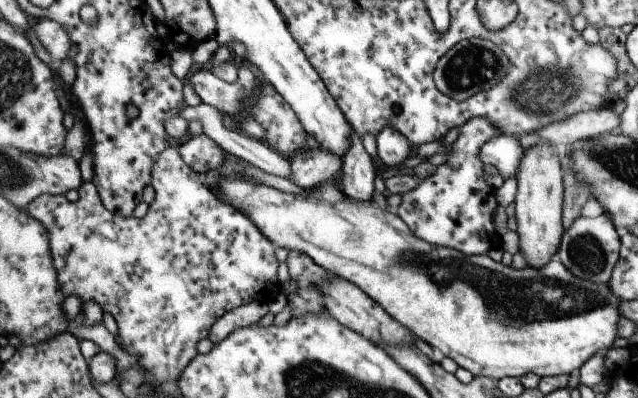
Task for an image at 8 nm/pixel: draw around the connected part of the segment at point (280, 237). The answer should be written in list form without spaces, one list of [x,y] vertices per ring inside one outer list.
[[[223,179],[218,188],[212,189],[215,195],[226,204],[232,205],[239,211],[249,216],[254,224],[263,232],[263,235],[270,239],[278,247],[283,247],[287,251],[297,250],[301,253],[312,257],[321,267],[324,267],[335,276],[339,276],[344,280],[349,280],[357,284],[372,300],[385,308],[397,321],[400,321],[405,327],[408,327],[422,341],[429,344],[433,350],[441,351],[447,357],[454,360],[460,367],[468,370],[474,378],[479,376],[487,376],[497,380],[503,378],[514,377],[520,378],[527,374],[535,374],[538,376],[558,376],[565,374],[566,376],[577,369],[583,362],[586,362],[595,352],[604,353],[609,349],[612,341],[618,337],[616,333],[616,325],[618,324],[619,313],[617,305],[620,302],[608,288],[608,284],[596,284],[581,278],[575,277],[561,262],[557,259],[548,261],[543,268],[534,268],[527,266],[523,269],[515,269],[511,266],[505,266],[501,262],[493,261],[491,257],[468,256],[462,251],[445,247],[436,246],[426,242],[420,238],[418,234],[407,225],[406,221],[397,213],[384,211],[375,202],[360,202],[353,198],[345,198],[339,203],[329,203],[312,198],[306,193],[283,193],[277,188],[260,184],[256,180],[243,179]]]

